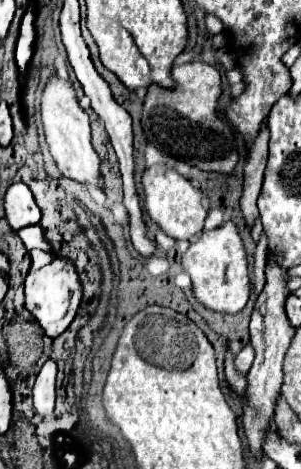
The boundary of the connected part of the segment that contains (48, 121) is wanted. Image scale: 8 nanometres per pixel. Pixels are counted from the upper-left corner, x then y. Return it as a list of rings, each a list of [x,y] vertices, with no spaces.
[[[57,75],[49,79],[43,97],[41,97],[41,119],[43,119],[43,131],[47,137],[47,145],[51,149],[51,155],[59,167],[59,171],[83,185],[103,189],[103,175],[99,169],[99,155],[91,145],[91,129],[89,129],[89,117],[79,107],[79,101],[75,97],[75,89],[69,81],[61,81]]]

